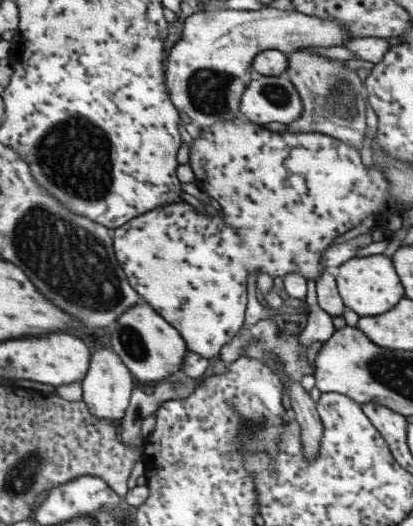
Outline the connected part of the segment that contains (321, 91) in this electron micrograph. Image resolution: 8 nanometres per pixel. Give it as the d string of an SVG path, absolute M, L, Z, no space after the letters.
M300 48L298 51L288 53L288 71L286 76L293 81L305 102L305 111L302 116L294 120L288 127L294 133L320 132L330 137L335 137L340 142L355 149L362 141L364 125L364 87L358 75L348 68L344 61L328 59L311 51L310 48Z

